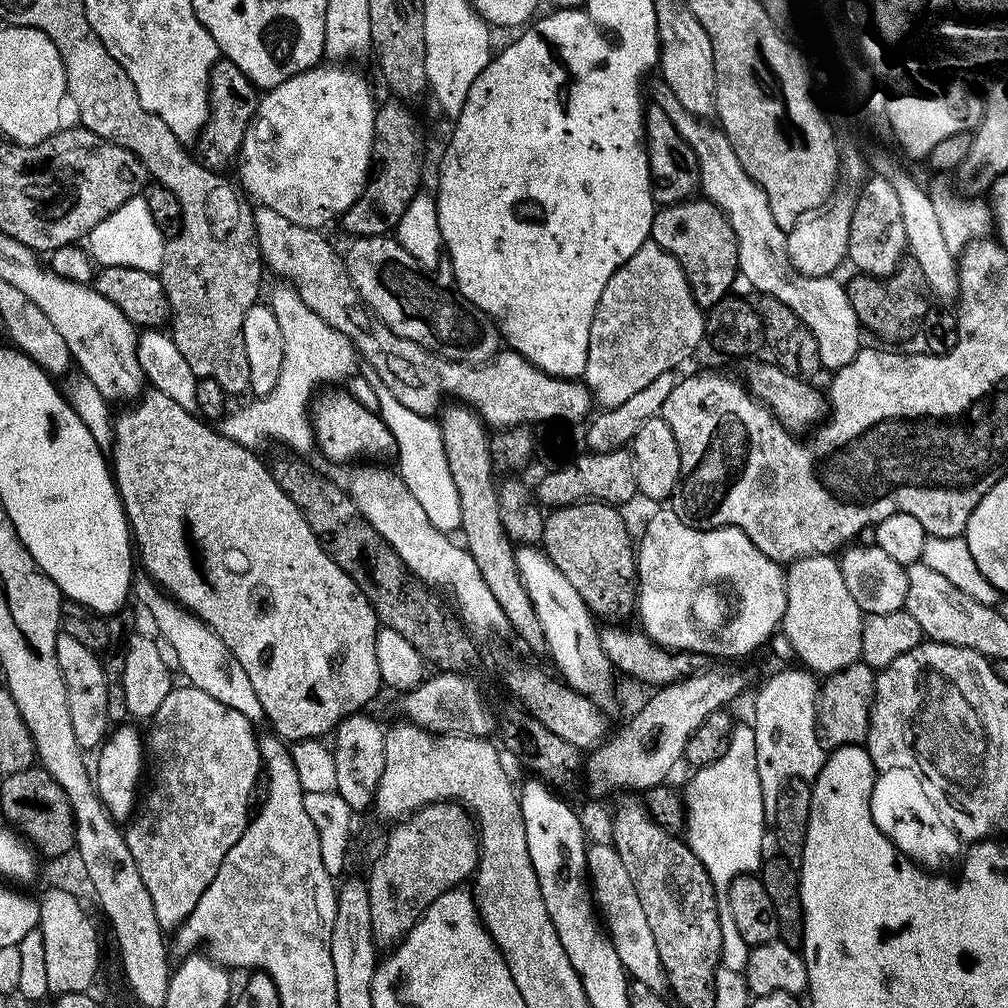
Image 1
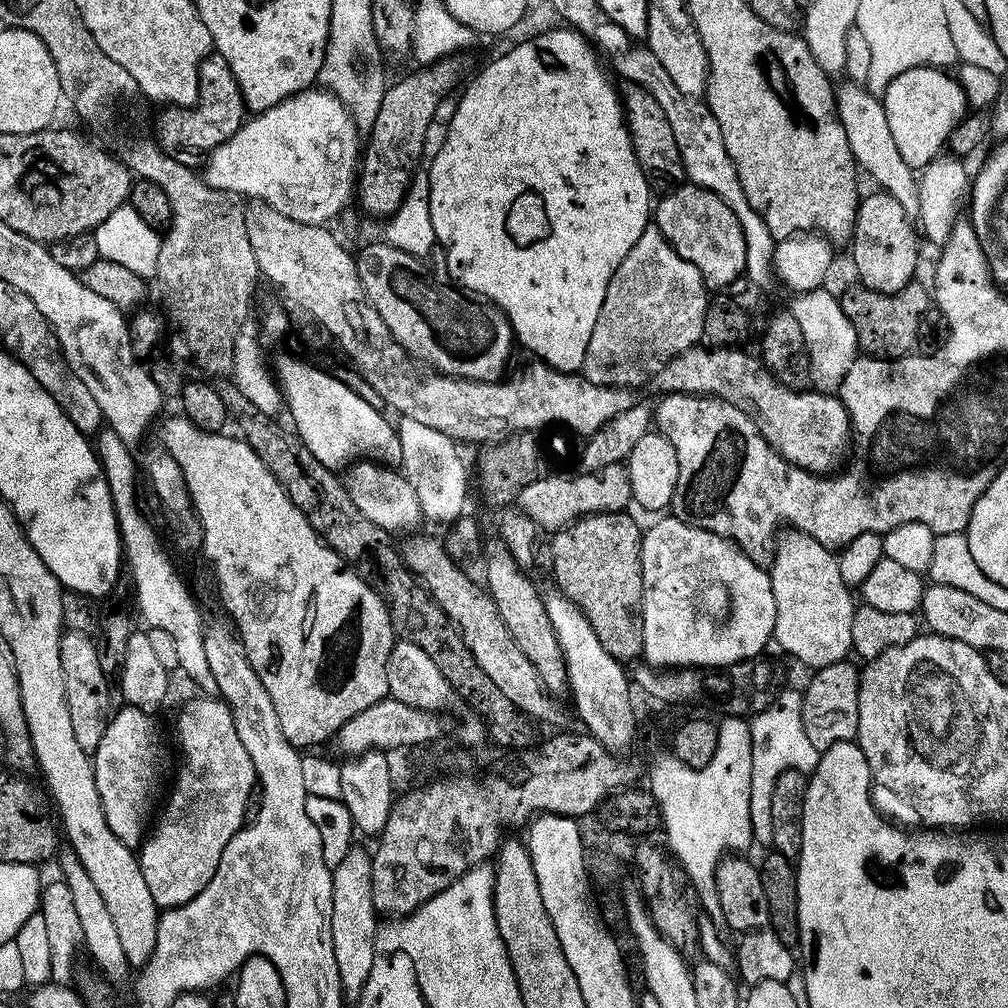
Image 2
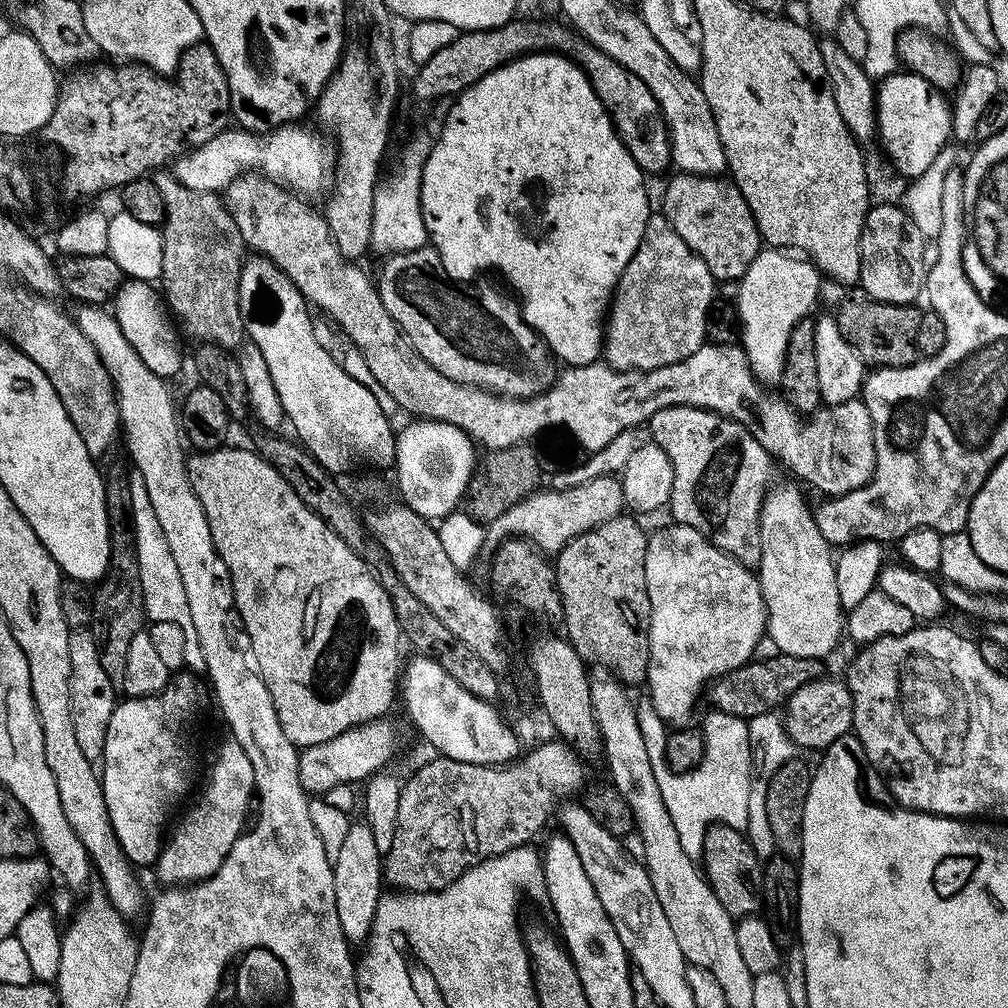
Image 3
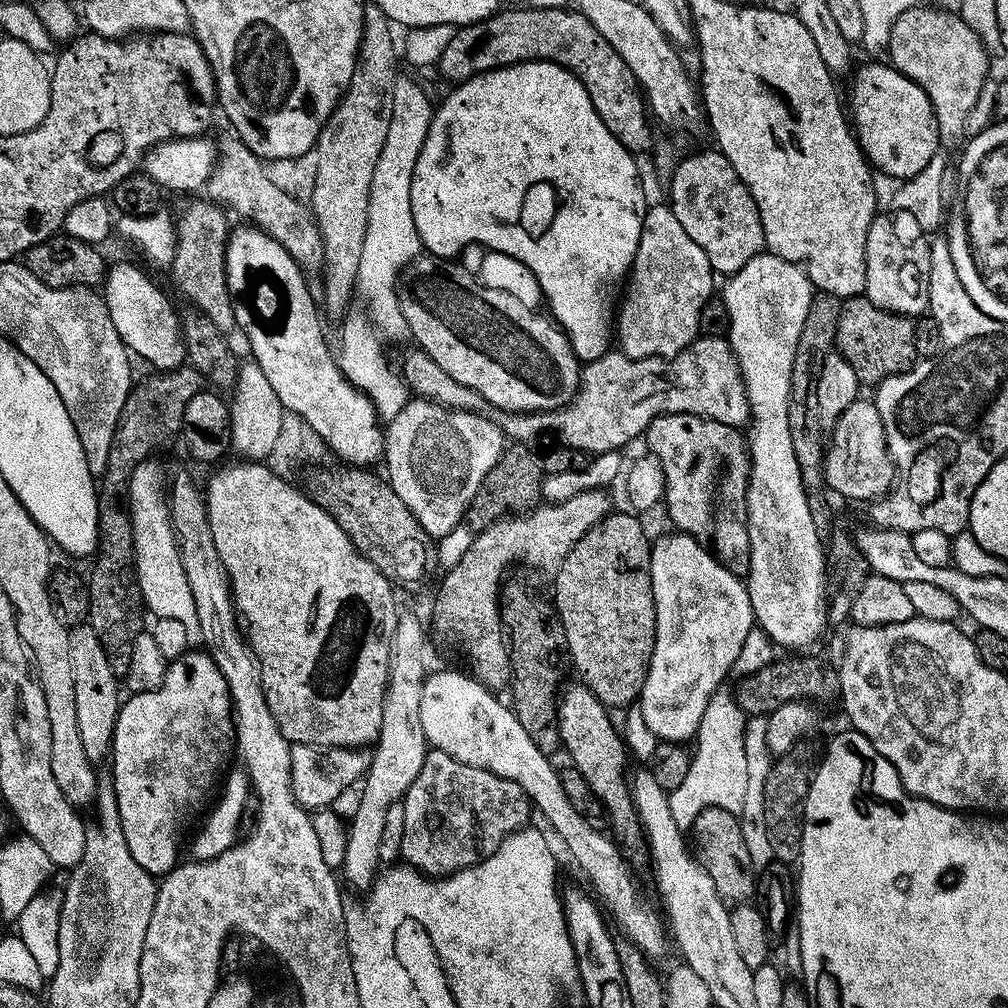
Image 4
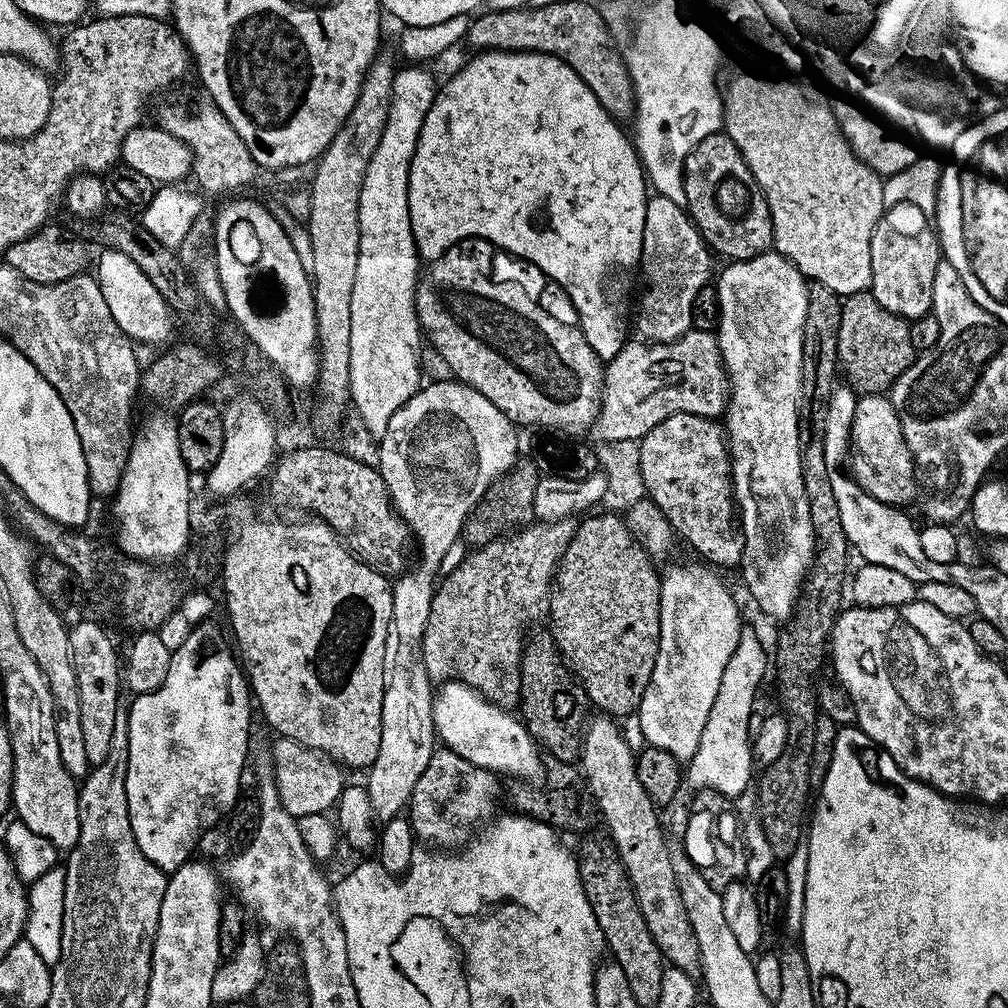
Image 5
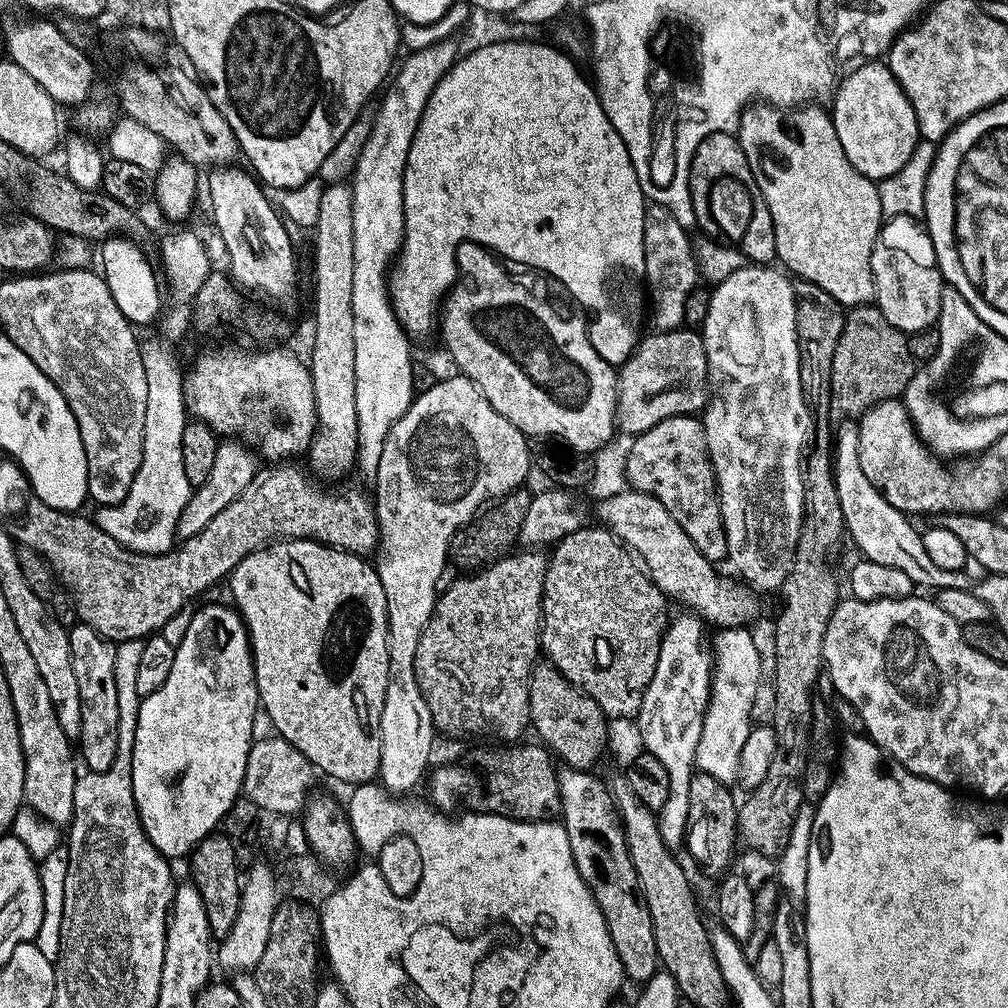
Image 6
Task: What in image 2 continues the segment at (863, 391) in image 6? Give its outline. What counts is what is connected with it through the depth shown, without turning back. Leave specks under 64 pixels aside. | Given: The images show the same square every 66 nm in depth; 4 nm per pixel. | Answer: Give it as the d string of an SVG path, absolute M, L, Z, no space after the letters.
M859 282L853 283L853 285L853 288L846 289L842 294L839 293L838 299L846 318L850 318L850 322L858 334L861 349L869 357L878 360L903 360L904 357L913 355L917 351L918 341L921 339L921 329L925 323L924 315L928 312L928 304L930 308L929 289L927 292L919 282L913 282L902 290L898 290L896 295L891 296L882 294L878 290L870 290Z

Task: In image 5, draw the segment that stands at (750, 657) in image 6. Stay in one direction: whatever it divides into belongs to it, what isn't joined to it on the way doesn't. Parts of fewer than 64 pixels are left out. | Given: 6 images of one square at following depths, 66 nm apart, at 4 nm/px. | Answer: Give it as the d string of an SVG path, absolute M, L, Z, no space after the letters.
M748 626L741 627L738 646L728 656L726 670L722 674L722 682L718 686L718 698L714 698L714 706L710 710L710 718L706 718L706 730L702 730L702 742L698 742L698 750L694 758L687 761L686 780L693 784L693 789L717 792L729 798L737 798L748 788L752 780L754 757L750 729L752 724L752 703L756 700L756 691L764 680L764 671L770 668L770 656L764 653L764 644L756 637L756 632Z

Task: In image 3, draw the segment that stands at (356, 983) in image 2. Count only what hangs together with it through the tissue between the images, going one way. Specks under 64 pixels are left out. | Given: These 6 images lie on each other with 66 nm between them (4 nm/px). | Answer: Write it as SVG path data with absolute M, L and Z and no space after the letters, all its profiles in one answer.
M352 822L339 848L338 860L332 864L334 874L334 902L338 910L338 922L342 922L342 934L349 945L363 945L372 932L374 914L382 895L382 853L374 842L374 834L367 822Z

